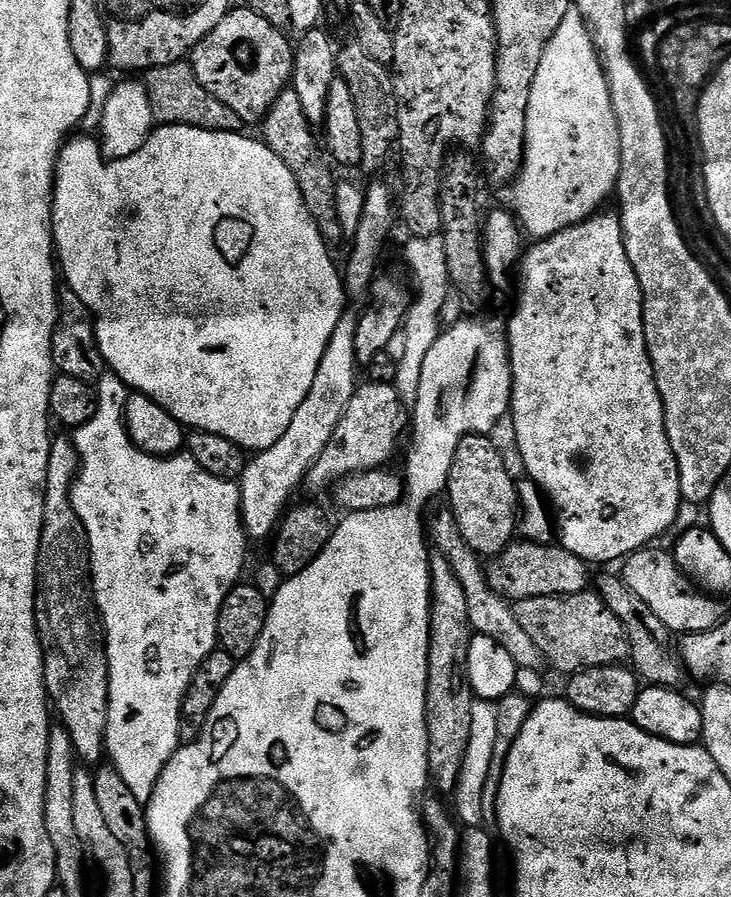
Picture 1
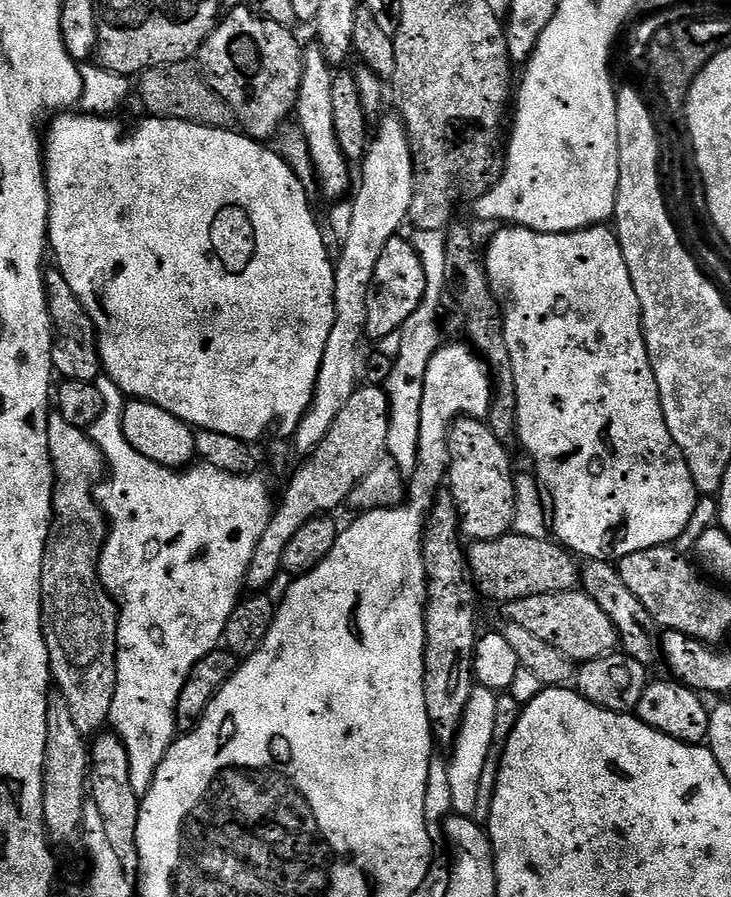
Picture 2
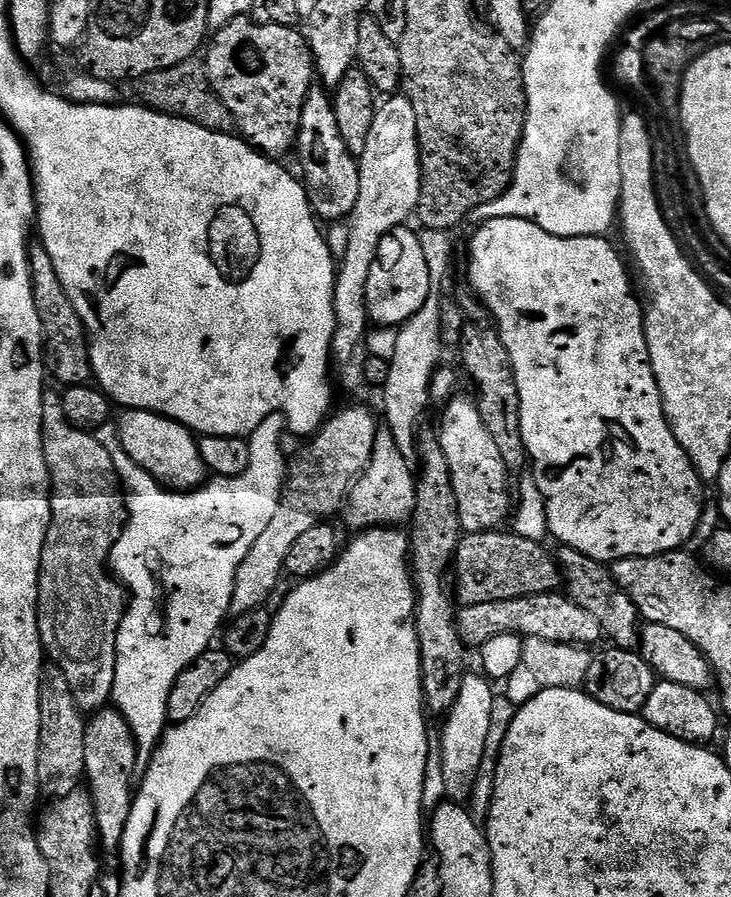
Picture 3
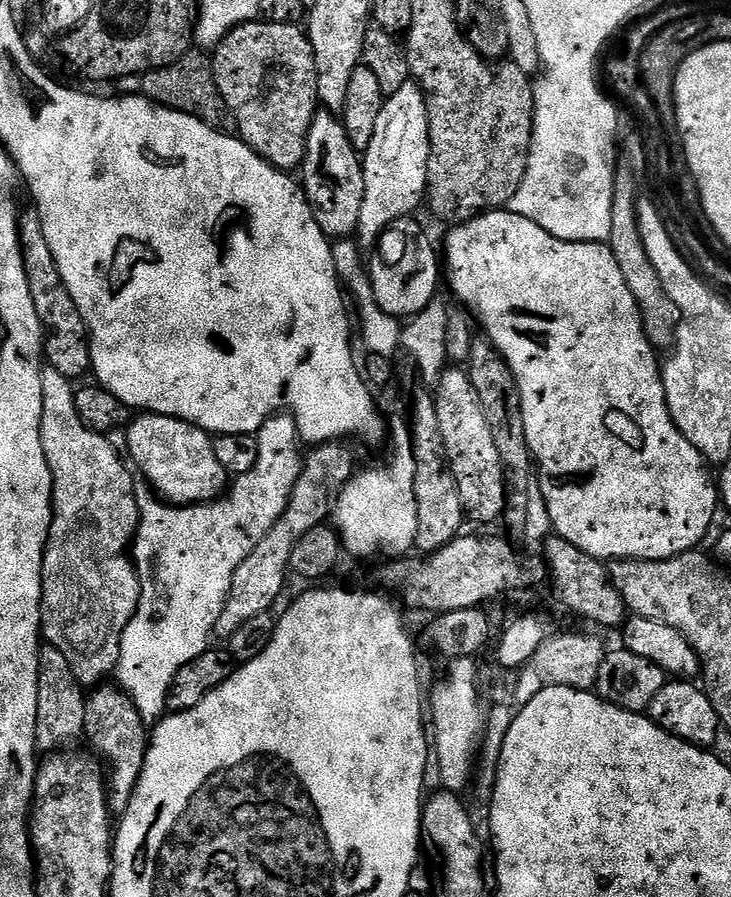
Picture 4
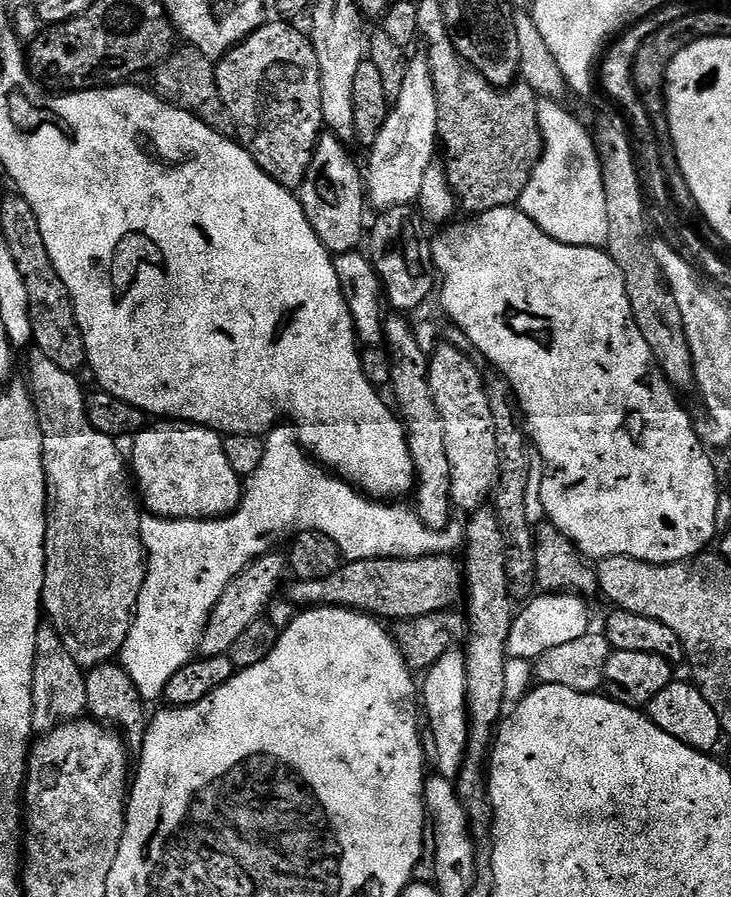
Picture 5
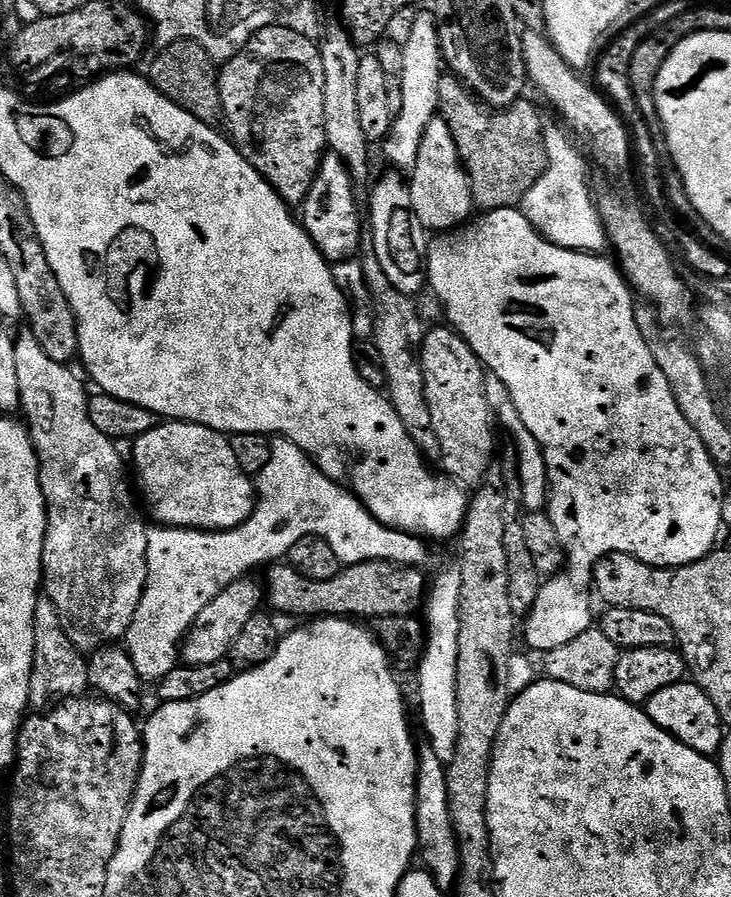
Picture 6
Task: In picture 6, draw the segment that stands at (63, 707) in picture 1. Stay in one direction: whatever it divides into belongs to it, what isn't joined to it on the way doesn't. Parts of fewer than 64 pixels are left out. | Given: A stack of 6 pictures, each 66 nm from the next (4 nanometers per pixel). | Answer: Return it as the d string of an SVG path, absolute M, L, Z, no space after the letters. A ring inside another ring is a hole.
M31 338L25 340L25 344L23 341L16 350L18 354L20 406L23 419L26 421L28 434L32 437L32 445L36 447L36 457L40 463L40 485L42 486L44 501L48 504L48 529L44 535L42 588L46 595L54 602L54 606L58 610L58 618L62 618L62 630L66 630L66 638L70 638L70 642L74 642L74 646L79 652L91 654L100 648L115 645L127 637L130 630L130 622L134 622L134 614L142 602L142 594L146 586L146 578L148 577L148 534L150 528L149 525L144 525L144 520L140 517L139 510L135 508L137 497L134 495L134 492L134 497L132 497L132 492L128 489L128 480L124 477L124 464L126 468L125 457L124 460L120 457L120 452L116 449L119 447L109 436L102 434L102 430L98 430L98 426L94 426L94 422L90 418L88 413L90 396L89 393L84 393L83 382L71 372L73 369L69 365L59 364L50 358L46 358L42 346L38 346L36 340Z

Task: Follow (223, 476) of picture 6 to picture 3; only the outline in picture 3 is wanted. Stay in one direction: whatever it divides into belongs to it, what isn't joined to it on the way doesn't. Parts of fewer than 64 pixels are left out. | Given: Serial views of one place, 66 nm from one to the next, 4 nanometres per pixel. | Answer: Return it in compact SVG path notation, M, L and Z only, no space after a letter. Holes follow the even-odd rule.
M137 408L127 409L118 423L120 445L161 484L173 490L191 490L200 487L206 480L206 469L200 453L200 441L191 428L179 424L156 412L143 412Z

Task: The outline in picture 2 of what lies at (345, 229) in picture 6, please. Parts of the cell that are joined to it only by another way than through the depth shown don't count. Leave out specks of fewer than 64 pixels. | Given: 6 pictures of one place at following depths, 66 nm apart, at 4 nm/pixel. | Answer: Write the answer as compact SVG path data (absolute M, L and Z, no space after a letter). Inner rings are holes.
M319 46L304 48L302 82L298 86L294 120L306 138L306 146L310 148L318 192L329 202L343 201L353 187L354 172L348 169L351 168L350 161L342 154L342 146L338 146L338 134L334 134L334 68Z

